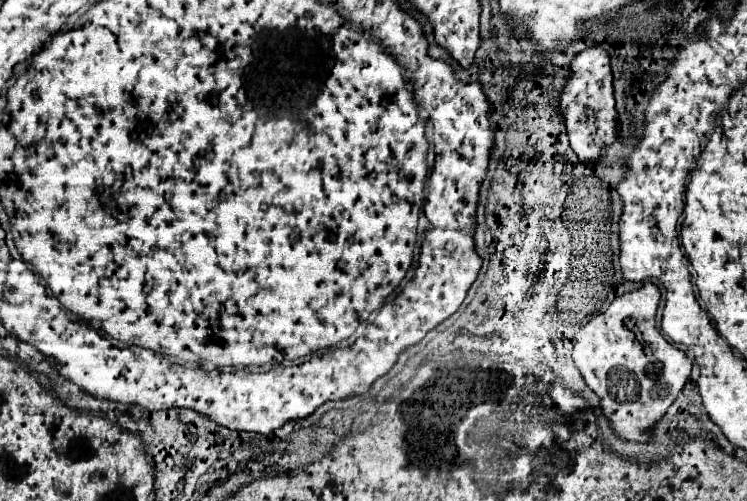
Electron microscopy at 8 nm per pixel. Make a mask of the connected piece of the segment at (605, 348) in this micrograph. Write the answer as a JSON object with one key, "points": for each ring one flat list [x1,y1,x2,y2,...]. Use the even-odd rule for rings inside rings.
{"points":[[646,283,644,287,614,299,604,313,596,315,576,333,572,349,572,359,580,369,580,375,598,395,602,413,614,433,624,441,648,443,652,439,650,431,666,415,690,377,692,363,686,353,672,347,656,329,658,301,660,291,654,283],[626,321,640,329,650,353,644,351,640,341,636,341,634,333,624,325]]}

